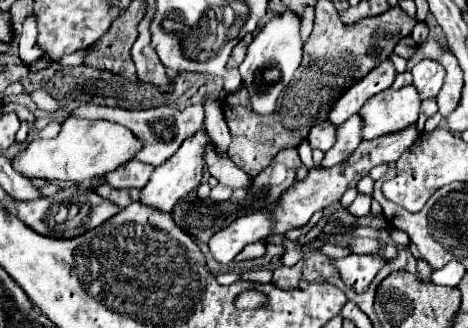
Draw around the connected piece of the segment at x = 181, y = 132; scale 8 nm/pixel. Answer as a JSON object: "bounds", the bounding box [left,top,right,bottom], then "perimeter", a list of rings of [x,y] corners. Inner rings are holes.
{"bounds":[71,105,203,165],"perimeter":[[[83,105],[75,109],[71,115],[85,117],[85,119],[109,119],[125,125],[127,129],[133,129],[141,141],[145,141],[145,149],[137,153],[137,159],[149,165],[163,165],[187,137],[193,137],[199,129],[203,129],[203,105],[191,105],[183,111],[171,109],[171,107],[155,107],[147,111],[125,111],[119,107],[97,107],[97,105]]]}

